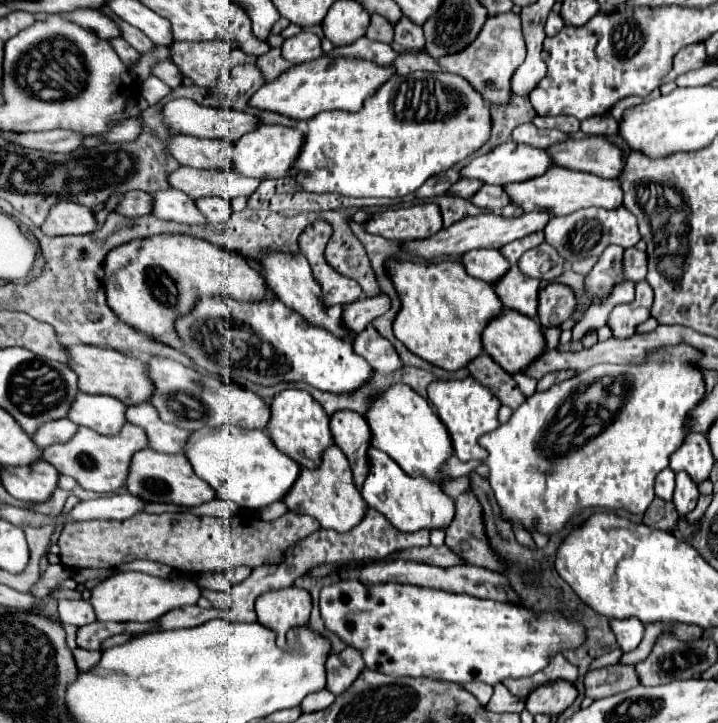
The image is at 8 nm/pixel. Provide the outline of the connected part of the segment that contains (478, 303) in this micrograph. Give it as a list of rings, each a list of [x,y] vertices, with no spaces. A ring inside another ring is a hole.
[[[454,260],[430,262],[430,264],[424,264],[424,262],[390,262],[388,272],[390,272],[392,282],[400,294],[400,300],[402,300],[402,310],[394,320],[394,336],[412,354],[420,356],[422,360],[426,360],[438,368],[448,370],[448,372],[466,368],[468,362],[472,362],[472,358],[482,354],[484,346],[480,342],[480,334],[484,332],[484,326],[492,318],[496,318],[504,312],[504,306],[502,306],[498,294],[494,294],[496,290],[492,290],[492,286],[472,278],[464,270],[464,264],[454,262]]]

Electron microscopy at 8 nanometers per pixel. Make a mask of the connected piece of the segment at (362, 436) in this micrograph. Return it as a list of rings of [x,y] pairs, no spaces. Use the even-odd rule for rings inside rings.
[[[340,410],[332,414],[330,430],[334,436],[334,444],[350,460],[354,480],[360,488],[364,484],[364,474],[368,474],[368,446],[372,446],[372,432],[368,422],[356,412]]]

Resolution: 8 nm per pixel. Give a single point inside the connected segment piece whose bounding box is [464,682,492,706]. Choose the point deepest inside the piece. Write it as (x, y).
(483, 692)

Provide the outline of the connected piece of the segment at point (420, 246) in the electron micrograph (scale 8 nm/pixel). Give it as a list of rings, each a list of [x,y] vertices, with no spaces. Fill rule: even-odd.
[[[530,212],[522,214],[518,218],[502,218],[498,214],[478,214],[478,216],[468,216],[450,228],[442,228],[438,234],[424,238],[424,240],[410,240],[404,242],[404,250],[412,256],[432,260],[438,256],[462,256],[468,250],[478,250],[478,248],[500,248],[516,238],[522,238],[526,234],[532,234],[536,230],[544,230],[546,222],[550,220],[550,214],[546,212]]]

